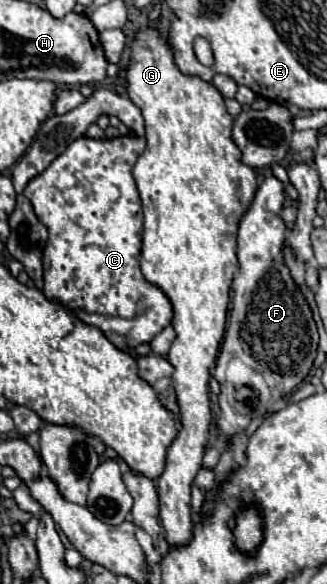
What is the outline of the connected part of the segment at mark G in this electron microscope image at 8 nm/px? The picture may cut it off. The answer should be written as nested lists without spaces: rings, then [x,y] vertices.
[[[153,28],[139,32],[133,42],[133,54],[127,70],[127,94],[131,102],[141,108],[145,118],[147,148],[139,156],[133,176],[141,194],[145,228],[141,234],[141,272],[147,282],[161,288],[173,306],[175,342],[167,354],[167,362],[175,368],[171,380],[179,404],[181,430],[171,442],[165,458],[165,472],[159,476],[159,514],[167,532],[169,544],[187,544],[191,538],[191,484],[201,468],[203,450],[209,438],[211,410],[209,410],[209,376],[215,366],[219,344],[225,332],[229,290],[239,266],[237,262],[237,224],[247,212],[257,190],[255,170],[241,162],[241,152],[231,140],[233,118],[225,110],[219,90],[201,78],[185,76],[173,62],[173,50]]]

